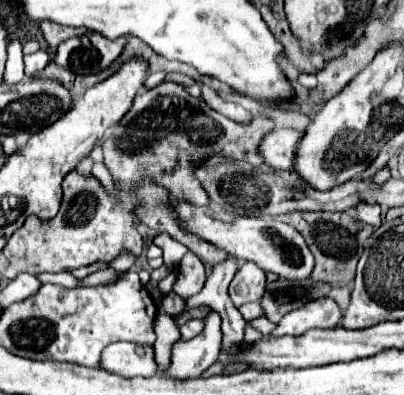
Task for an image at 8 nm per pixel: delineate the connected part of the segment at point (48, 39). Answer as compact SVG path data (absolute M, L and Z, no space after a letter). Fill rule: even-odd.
M41 21L39 23L39 29L43 33L43 39L45 43L55 49L61 41L65 39L71 39L71 37L77 37L77 35L83 35L85 29L73 29L73 27L63 27L63 25L53 25L51 21Z

